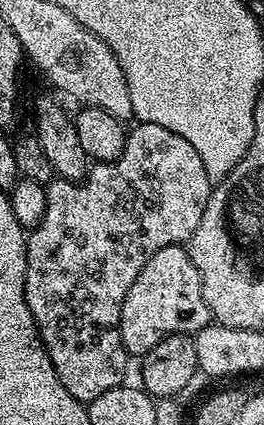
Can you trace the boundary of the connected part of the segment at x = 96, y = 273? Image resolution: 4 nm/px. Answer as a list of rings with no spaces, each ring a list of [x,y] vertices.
[[[137,123],[136,129],[128,132],[128,141],[124,147],[124,152],[117,160],[112,160],[109,164],[93,163],[89,167],[88,175],[83,180],[53,179],[52,183],[46,187],[46,214],[42,214],[42,222],[37,228],[31,229],[27,233],[28,249],[26,250],[26,306],[30,306],[30,314],[34,314],[34,322],[37,330],[40,331],[40,341],[44,344],[46,354],[66,390],[75,400],[87,402],[98,398],[98,394],[106,394],[106,390],[114,390],[125,383],[124,375],[128,372],[130,357],[124,343],[120,337],[120,315],[122,314],[122,302],[134,286],[134,278],[162,250],[171,244],[183,245],[192,239],[194,230],[198,230],[198,222],[202,222],[202,214],[206,210],[206,202],[210,198],[214,182],[206,174],[206,166],[202,166],[202,158],[198,158],[198,150],[182,138],[182,134],[174,134],[174,130],[166,130],[166,126],[154,126],[153,124]]]

